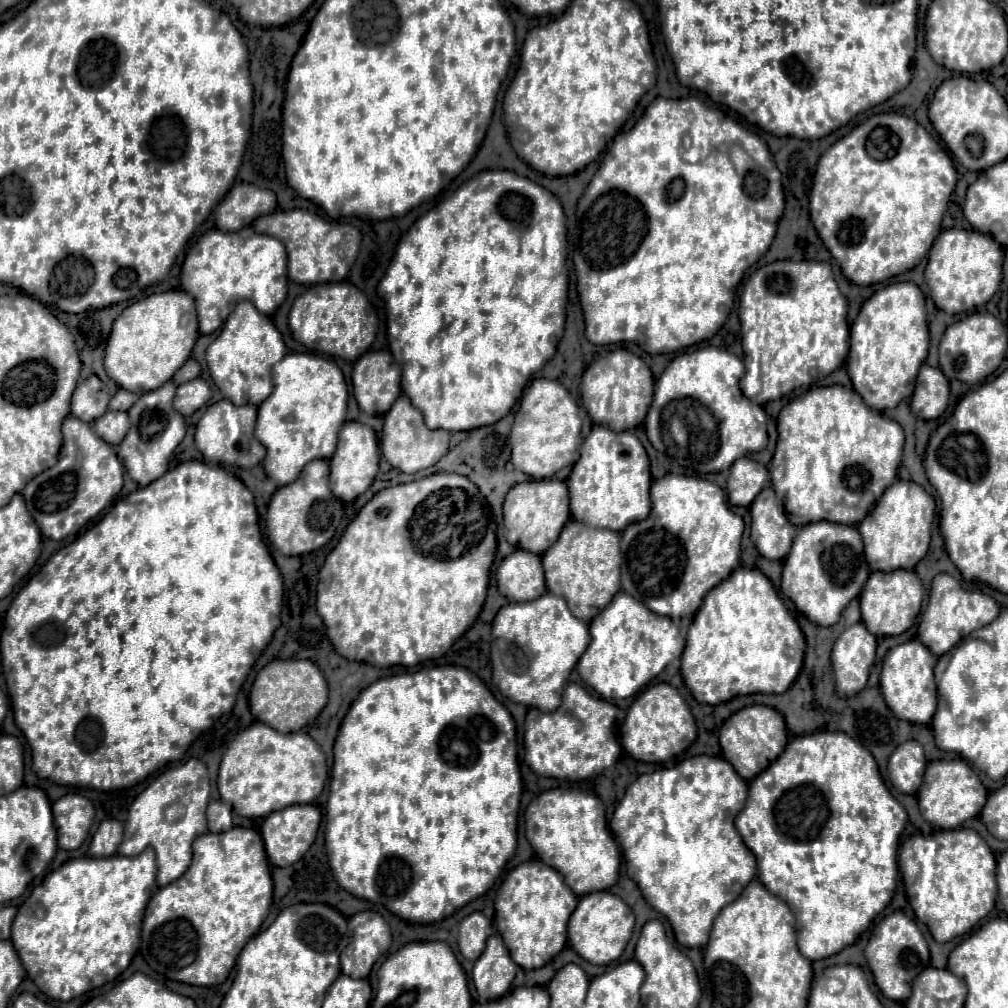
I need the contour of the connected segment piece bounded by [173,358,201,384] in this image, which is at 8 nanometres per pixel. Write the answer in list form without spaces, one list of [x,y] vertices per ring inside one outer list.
[[[189,358],[189,360],[183,364],[183,368],[173,376],[173,382],[175,382],[175,384],[183,384],[183,382],[187,382],[187,380],[197,378],[199,372],[201,372],[199,362],[197,362],[195,358]]]

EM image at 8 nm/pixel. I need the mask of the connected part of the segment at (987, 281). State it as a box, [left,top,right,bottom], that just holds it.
[925,230,1003,314]

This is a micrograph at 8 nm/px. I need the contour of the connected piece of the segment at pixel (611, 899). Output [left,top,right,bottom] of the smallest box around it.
[567,892,635,966]

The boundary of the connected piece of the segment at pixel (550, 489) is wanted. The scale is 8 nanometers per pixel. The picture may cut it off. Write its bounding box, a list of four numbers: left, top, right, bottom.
[503,480,571,554]

